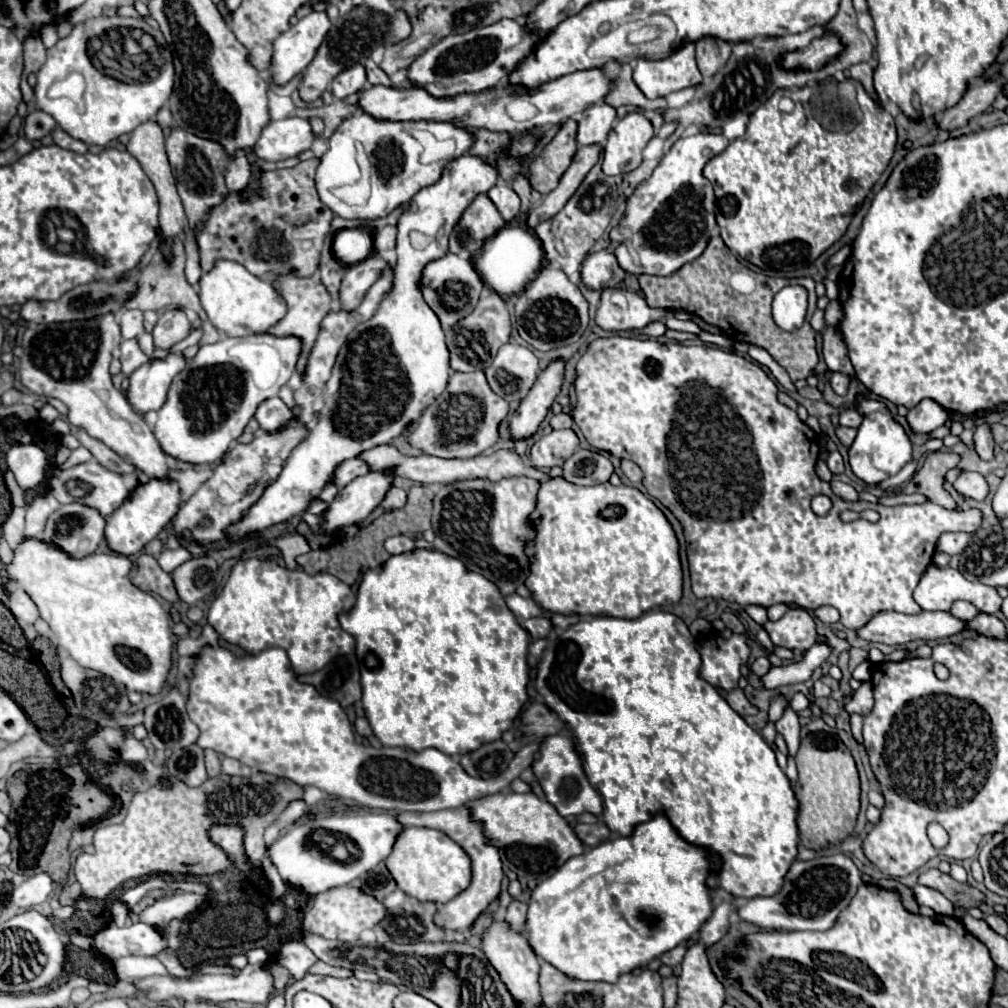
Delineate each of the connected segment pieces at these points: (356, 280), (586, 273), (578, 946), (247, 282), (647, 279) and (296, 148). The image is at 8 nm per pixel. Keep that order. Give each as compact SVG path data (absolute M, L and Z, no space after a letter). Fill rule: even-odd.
M372 254L366 262L358 262L358 266L350 266L344 272L342 286L340 286L340 302L344 310L354 310L368 288L384 274L388 262L380 254Z
M612 246L586 256L586 260L582 264L582 280L592 290L612 288L616 284L622 284L626 276L628 274L620 268Z
M662 814L636 826L630 838L608 840L570 858L550 878L532 890L526 914L526 934L532 952L572 980L616 982L622 974L646 968L652 958L686 942L712 914L706 876L718 858L684 842Z
M232 260L216 262L214 270L204 274L198 286L200 286L200 302L210 322L228 338L266 334L272 326L276 326L284 318L288 310L286 300L270 282L256 278L242 264Z
M712 236L706 250L692 262L686 262L682 268L678 268L674 274L670 276L640 274L638 280L644 292L646 304L650 308L662 308L662 310L672 310L672 312L684 310L684 312L696 314L704 322L720 328L724 334L728 334L736 342L748 342L748 344L756 344L764 348L790 374L792 382L804 380L810 374L814 374L818 366L818 352L816 352L816 330L810 326L810 318L816 310L816 292L814 292L812 278L788 280L788 278L770 278L764 274L756 274L738 262L738 258L730 252L730 248L724 244L720 236ZM736 272L750 272L750 276L756 280L756 290L752 294L740 294L730 286L730 278ZM788 284L800 284L808 290L806 322L796 332L780 330L772 318L774 292L782 290Z
M284 118L278 122L268 122L268 126L262 130L252 150L260 160L278 162L308 150L312 140L314 140L314 134L310 130L308 120Z

